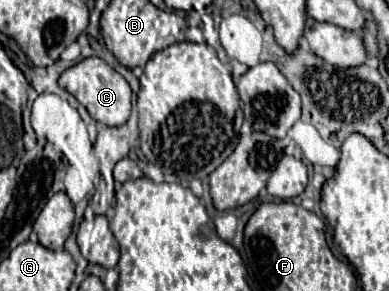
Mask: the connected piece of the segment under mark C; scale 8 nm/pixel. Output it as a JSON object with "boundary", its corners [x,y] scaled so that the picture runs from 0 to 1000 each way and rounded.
{"boundary":[[[224,196],[224,203],[203,210],[198,223],[177,230],[152,265],[152,292],[167,299],[229,381],[229,395],[244,416],[254,416],[275,436],[311,436],[311,430],[326,423],[337,392],[337,299],[265,203]]]}

